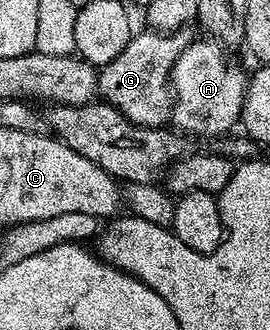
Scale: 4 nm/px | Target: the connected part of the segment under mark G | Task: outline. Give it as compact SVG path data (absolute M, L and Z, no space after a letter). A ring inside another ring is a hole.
M184 27L168 34L154 31L136 32L129 39L125 51L121 51L117 59L98 70L98 96L135 125L146 129L166 126L171 120L173 104L171 72L177 59L193 40L193 34L189 30L190 28Z

